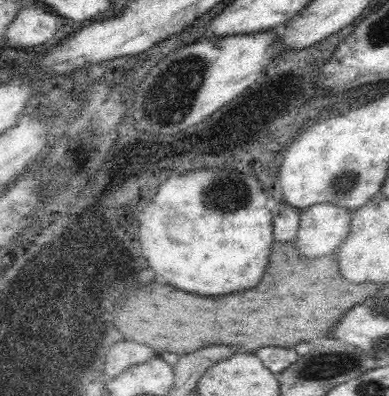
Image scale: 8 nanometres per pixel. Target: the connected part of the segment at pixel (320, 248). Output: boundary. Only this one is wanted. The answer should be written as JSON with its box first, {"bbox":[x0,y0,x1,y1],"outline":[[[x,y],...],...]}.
{"bbox":[292,203,353,260],"outline":[[[327,203],[314,204],[300,210],[297,235],[292,240],[297,252],[311,260],[336,252],[338,245],[346,238],[352,215],[353,212],[350,209]]]}

